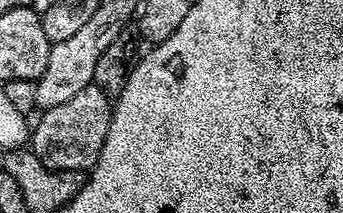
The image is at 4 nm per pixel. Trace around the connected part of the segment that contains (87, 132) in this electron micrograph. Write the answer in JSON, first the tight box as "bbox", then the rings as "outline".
{"bbox":[30,85,113,171],"outline":[[[97,85],[82,87],[78,95],[58,103],[58,107],[43,110],[31,126],[30,148],[48,169],[78,169],[90,171],[102,155],[106,131],[110,131],[113,102]]]}

